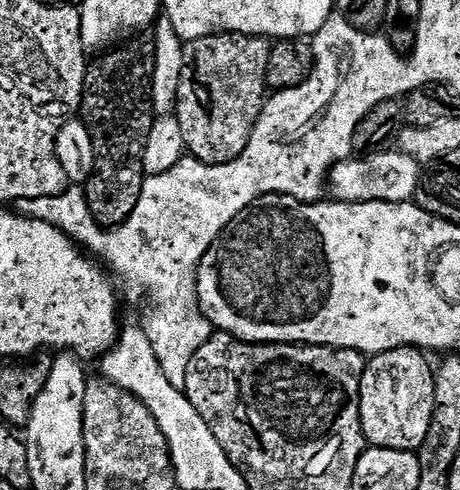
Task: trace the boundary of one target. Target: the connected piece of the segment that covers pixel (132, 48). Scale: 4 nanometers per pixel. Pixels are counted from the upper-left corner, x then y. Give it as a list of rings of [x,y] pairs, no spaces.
[[[151,42],[131,43],[124,45],[129,45],[129,47],[121,46],[119,49],[112,49],[101,54],[104,56],[97,63],[95,60],[89,66],[86,84],[86,107],[92,110],[90,130],[95,138],[95,145],[99,154],[102,156],[94,174],[87,180],[86,194],[88,203],[92,207],[92,214],[108,229],[119,227],[138,209],[138,201],[142,197],[142,189],[146,178],[144,158],[146,157],[147,141],[150,137],[151,127],[158,116],[155,103],[158,95],[154,90],[156,81],[155,46]]]

